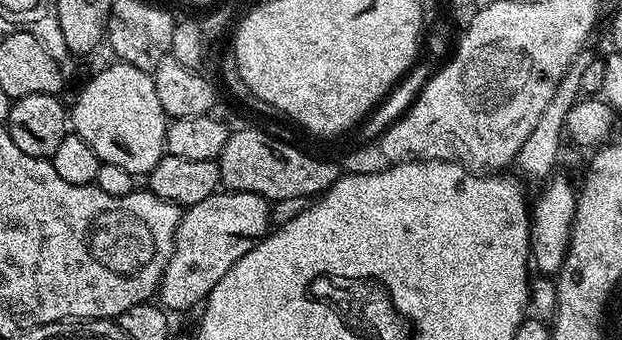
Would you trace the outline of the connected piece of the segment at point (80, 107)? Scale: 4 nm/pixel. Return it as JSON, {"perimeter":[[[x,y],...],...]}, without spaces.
{"perimeter":[[[116,61],[115,66],[103,70],[100,74],[91,74],[87,80],[85,92],[81,92],[81,100],[70,107],[69,122],[73,133],[81,136],[89,148],[98,156],[100,163],[108,162],[125,168],[125,172],[136,176],[146,176],[163,158],[167,144],[168,116],[161,108],[161,100],[157,100],[155,79],[141,68],[133,68],[127,62]]]}

